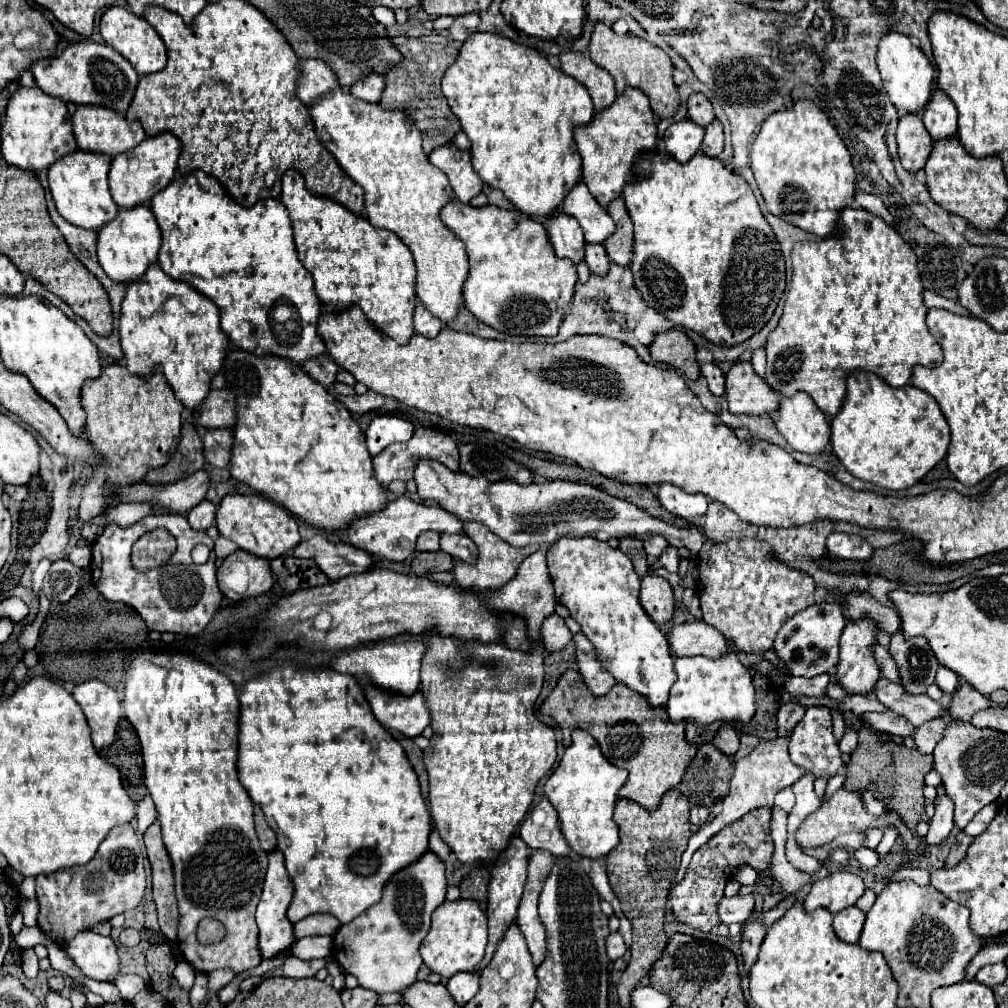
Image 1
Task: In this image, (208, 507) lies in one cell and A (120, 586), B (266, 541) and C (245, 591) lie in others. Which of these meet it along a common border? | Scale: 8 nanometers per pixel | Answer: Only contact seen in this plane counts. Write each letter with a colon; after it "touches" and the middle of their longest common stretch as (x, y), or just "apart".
A: touches (191, 526)
B: touches (214, 514)
C: apart

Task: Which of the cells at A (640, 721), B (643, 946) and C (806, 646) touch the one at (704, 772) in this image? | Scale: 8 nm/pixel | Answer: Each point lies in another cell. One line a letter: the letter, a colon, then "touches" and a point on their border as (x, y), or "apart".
A: touches (686, 766)
B: touches (684, 796)
C: apart

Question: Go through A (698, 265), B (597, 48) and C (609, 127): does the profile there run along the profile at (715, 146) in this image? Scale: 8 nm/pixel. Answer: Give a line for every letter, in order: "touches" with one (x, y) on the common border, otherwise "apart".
A: touches (707, 155)
B: apart
C: apart

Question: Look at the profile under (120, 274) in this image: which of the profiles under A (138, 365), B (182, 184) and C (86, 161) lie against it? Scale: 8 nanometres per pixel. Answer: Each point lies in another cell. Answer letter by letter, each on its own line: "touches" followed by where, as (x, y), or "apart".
A: touches (142, 274)
B: touches (159, 230)
C: touches (109, 221)

